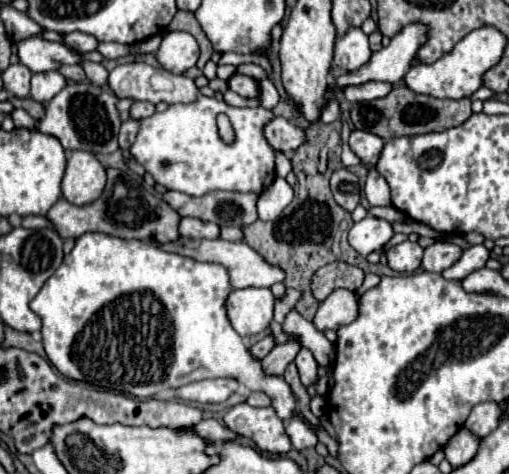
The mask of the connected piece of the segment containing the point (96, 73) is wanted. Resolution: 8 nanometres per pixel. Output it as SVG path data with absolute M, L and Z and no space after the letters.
M82 60L80 62L82 70L86 72L86 78L96 84L96 86L104 86L106 84L106 70L102 68L102 64L96 64L96 62L90 62L90 60Z

